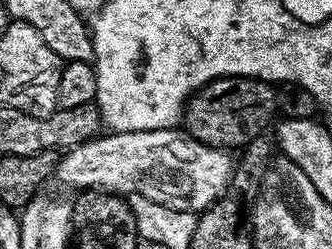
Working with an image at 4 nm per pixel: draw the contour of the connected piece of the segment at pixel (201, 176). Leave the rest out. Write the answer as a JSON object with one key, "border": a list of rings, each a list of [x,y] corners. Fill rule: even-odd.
{"border":[[[180,128],[139,130],[121,134],[108,132],[83,142],[80,146],[73,146],[67,151],[56,163],[54,178],[55,181],[65,182],[68,186],[103,190],[105,194],[146,196],[146,200],[154,200],[154,204],[162,204],[171,210],[203,212],[228,193],[234,177],[234,158],[232,162],[232,157],[229,151],[222,150],[219,146],[202,144]]]}

